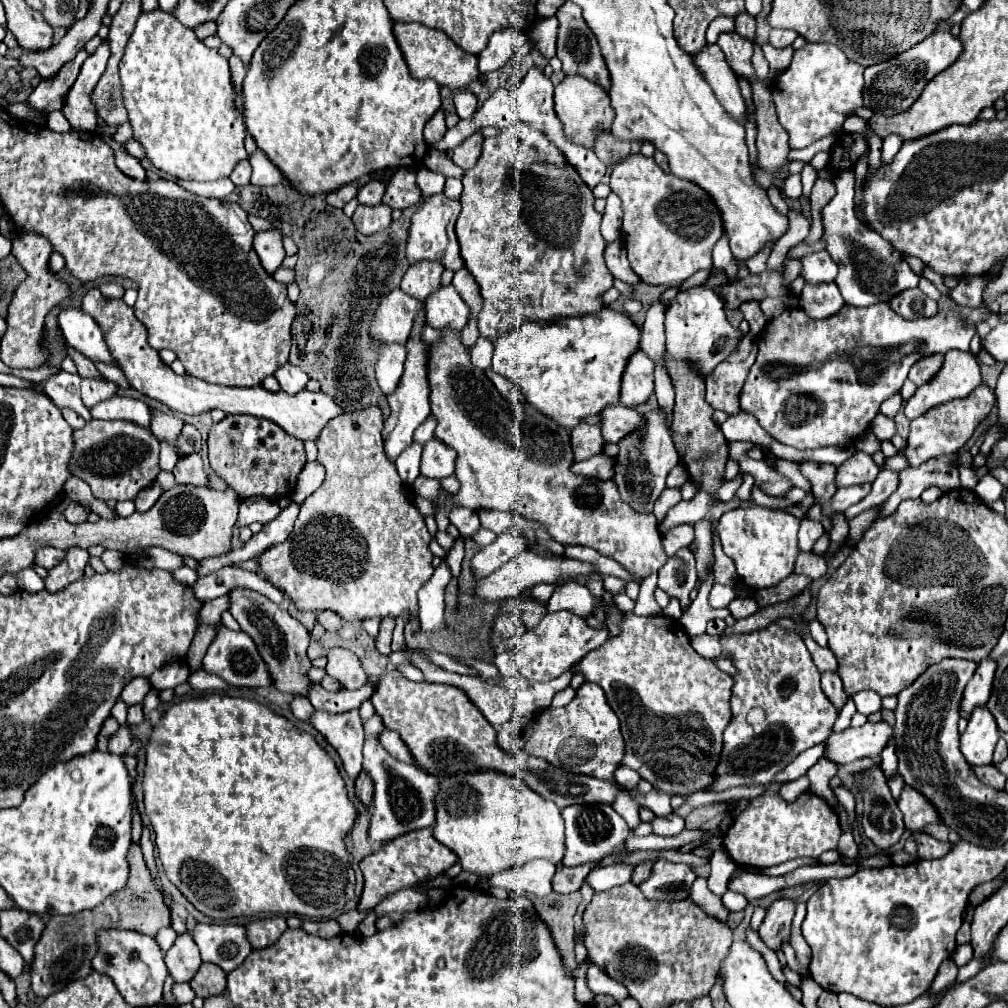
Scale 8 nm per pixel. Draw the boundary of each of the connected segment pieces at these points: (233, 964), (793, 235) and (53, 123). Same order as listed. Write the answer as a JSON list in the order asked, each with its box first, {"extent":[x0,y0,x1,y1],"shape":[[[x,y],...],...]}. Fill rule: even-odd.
[{"extent":[192,923,252,973],"shape":[[[198,923],[192,931],[192,937],[200,947],[202,961],[216,963],[226,973],[240,967],[252,951],[244,925]]]},{"extent":[767,211,810,269],"shape":[[[790,211],[788,213],[788,221],[790,221],[790,227],[788,231],[776,241],[774,245],[774,251],[768,258],[767,269],[777,269],[783,266],[786,253],[790,247],[802,243],[810,231],[810,223],[808,219],[802,215],[802,213],[796,213],[796,211]]]},{"extent":[46,115,72,133],"shape":[[[50,115],[46,125],[48,125],[48,129],[52,129],[52,131],[60,131],[60,133],[66,133],[66,131],[72,129],[72,127],[66,123],[66,117],[64,117],[64,115]]]}]

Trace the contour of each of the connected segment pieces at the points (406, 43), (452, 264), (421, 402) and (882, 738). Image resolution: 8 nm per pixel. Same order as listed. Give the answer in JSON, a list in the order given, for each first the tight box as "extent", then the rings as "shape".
[{"extent":[394,23,478,89],"shape":[[[394,23],[394,35],[398,39],[398,45],[402,49],[402,55],[408,63],[410,73],[416,79],[434,79],[440,87],[450,87],[450,89],[464,89],[468,87],[478,75],[478,57],[466,51],[460,51],[456,43],[448,39],[442,31],[424,27],[420,23]]]},{"extent":[406,193,464,271],"shape":[[[444,193],[422,197],[420,207],[414,211],[410,219],[410,231],[408,231],[408,241],[406,241],[408,261],[414,263],[420,259],[436,259],[446,269],[452,269],[452,271],[458,271],[460,267],[464,267],[464,261],[460,257],[458,239],[454,233],[454,223],[458,215],[460,215],[460,201],[448,199]]]},{"extent":[382,311,430,463],"shape":[[[424,311],[416,317],[416,323],[414,323],[414,329],[412,329],[412,335],[410,335],[410,341],[406,343],[406,349],[408,349],[408,359],[404,363],[404,375],[400,379],[400,385],[396,389],[396,393],[392,393],[388,397],[388,405],[392,409],[390,417],[386,419],[384,423],[384,429],[382,429],[382,439],[384,439],[384,451],[386,451],[386,457],[394,463],[398,459],[398,455],[412,443],[412,435],[416,431],[416,427],[420,423],[424,423],[424,419],[430,415],[430,403],[428,403],[428,381],[426,381],[426,357],[428,357],[428,345],[422,343],[418,339],[420,335],[420,327],[426,323],[424,319]]]},{"extent":[826,721,894,763],"shape":[[[886,721],[864,723],[862,727],[848,727],[842,733],[832,733],[826,741],[826,757],[834,763],[850,763],[868,755],[880,755],[894,729]]]}]

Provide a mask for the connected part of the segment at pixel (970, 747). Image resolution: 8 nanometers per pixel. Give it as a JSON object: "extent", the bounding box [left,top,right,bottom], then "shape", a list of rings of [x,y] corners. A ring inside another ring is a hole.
{"extent":[960,707,1000,765],"shape":[[[976,707],[968,719],[968,727],[960,737],[960,751],[966,757],[966,761],[976,765],[990,765],[994,747],[1000,739],[1000,729],[996,727],[994,715],[988,711],[988,707]]]}

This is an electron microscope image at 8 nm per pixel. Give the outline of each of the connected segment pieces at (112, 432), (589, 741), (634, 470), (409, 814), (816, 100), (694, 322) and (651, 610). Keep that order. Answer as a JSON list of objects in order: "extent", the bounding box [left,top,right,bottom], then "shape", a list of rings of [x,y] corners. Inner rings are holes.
[{"extent":[68,419,160,501],"shape":[[[92,419],[86,423],[86,427],[74,431],[74,451],[68,463],[68,471],[88,483],[92,495],[100,501],[136,499],[136,495],[156,479],[160,471],[158,455],[160,443],[152,429],[138,427],[136,423]],[[150,455],[152,461],[146,461]]]},{"extent":[524,683,624,783],"shape":[[[582,683],[570,705],[562,709],[548,707],[536,721],[524,751],[534,757],[548,759],[554,767],[566,769],[570,773],[586,773],[608,783],[614,781],[614,771],[624,759],[624,739],[620,733],[620,723],[612,707],[608,705],[604,691],[596,683]]]},{"extent":[614,407,680,511],"shape":[[[656,407],[648,409],[644,415],[644,431],[632,431],[632,435],[620,439],[618,443],[618,455],[616,465],[614,465],[614,483],[622,495],[622,499],[634,507],[636,511],[652,511],[654,501],[666,487],[666,477],[668,473],[680,463],[680,455],[670,439],[670,429],[668,429],[668,415]]]},{"extent":[364,739,438,843],"shape":[[[368,739],[364,743],[364,771],[374,781],[374,799],[370,805],[370,829],[368,835],[376,843],[384,843],[396,839],[408,831],[424,829],[434,825],[436,821],[436,795],[438,795],[438,781],[432,775],[416,769],[414,765],[402,763],[396,757],[388,755],[384,747],[376,739]]]},{"extent":[772,43,864,149],"shape":[[[806,43],[804,47],[794,51],[790,67],[778,75],[778,79],[772,83],[772,99],[778,111],[780,125],[788,131],[790,149],[804,149],[812,145],[814,141],[836,133],[842,129],[844,121],[854,115],[856,109],[864,107],[864,67],[844,55],[836,45],[828,43]]]},{"extent":[666,287,744,377],"shape":[[[692,287],[674,297],[666,309],[666,355],[670,361],[688,363],[700,377],[710,375],[744,339],[744,333],[726,317],[724,299],[706,287]]]},{"extent":[634,575,662,615],"shape":[[[652,575],[652,577],[646,577],[640,585],[640,595],[636,599],[636,611],[634,613],[640,613],[640,615],[658,615],[662,613],[662,609],[658,607],[656,599],[654,599],[654,589],[656,589],[656,583],[658,583],[658,575]]]}]

